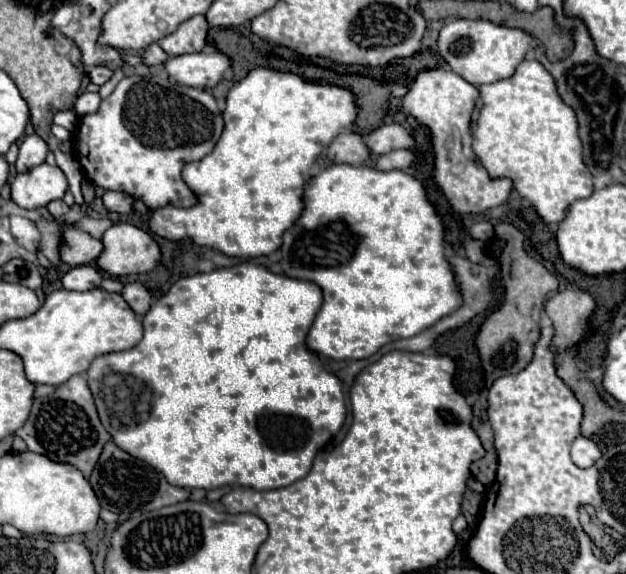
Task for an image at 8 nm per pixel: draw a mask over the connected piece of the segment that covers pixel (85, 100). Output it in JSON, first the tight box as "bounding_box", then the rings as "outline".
{"bounding_box":[75,93,101,115],"outline":[[[83,93],[77,97],[75,101],[75,113],[77,115],[87,115],[87,113],[95,113],[97,107],[101,103],[99,93]]]}

